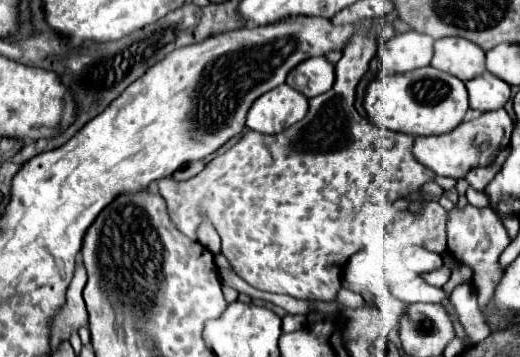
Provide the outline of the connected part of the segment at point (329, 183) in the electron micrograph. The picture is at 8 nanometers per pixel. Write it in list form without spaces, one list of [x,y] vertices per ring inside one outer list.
[[[360,30],[356,32],[344,52],[342,52],[342,58],[340,62],[336,64],[336,82],[334,86],[326,92],[326,94],[320,94],[318,98],[312,98],[310,100],[310,108],[308,108],[308,114],[294,126],[290,126],[288,130],[280,132],[280,136],[276,136],[278,140],[282,140],[280,144],[282,146],[268,146],[268,140],[264,134],[258,134],[258,132],[246,132],[230,150],[226,150],[224,154],[212,158],[206,168],[196,174],[194,178],[190,180],[184,180],[184,182],[176,182],[172,178],[162,178],[156,182],[158,186],[158,192],[166,198],[168,202],[168,208],[170,208],[170,218],[172,222],[178,226],[178,230],[182,230],[186,236],[192,240],[196,240],[196,231],[198,226],[202,222],[210,222],[216,232],[220,234],[222,238],[222,254],[230,260],[230,264],[234,266],[236,274],[240,278],[244,278],[248,284],[252,284],[254,288],[258,290],[266,290],[266,292],[276,292],[276,294],[288,294],[288,296],[294,296],[294,298],[302,298],[302,300],[334,300],[336,298],[336,292],[340,290],[340,272],[342,272],[342,266],[346,264],[348,256],[354,254],[358,248],[350,242],[348,238],[348,224],[352,220],[354,214],[362,212],[362,210],[372,210],[374,206],[390,206],[394,204],[398,198],[406,198],[408,194],[412,194],[414,190],[418,190],[422,184],[430,182],[434,178],[434,174],[424,168],[422,164],[418,164],[414,158],[412,158],[412,144],[414,144],[414,136],[406,136],[406,134],[396,134],[396,132],[382,132],[380,128],[374,128],[374,124],[370,124],[366,118],[362,118],[358,114],[358,110],[354,108],[354,98],[356,98],[356,84],[360,82],[360,78],[366,74],[368,70],[368,64],[370,60],[376,56],[376,50],[378,50],[378,36],[372,34],[370,30]]]

